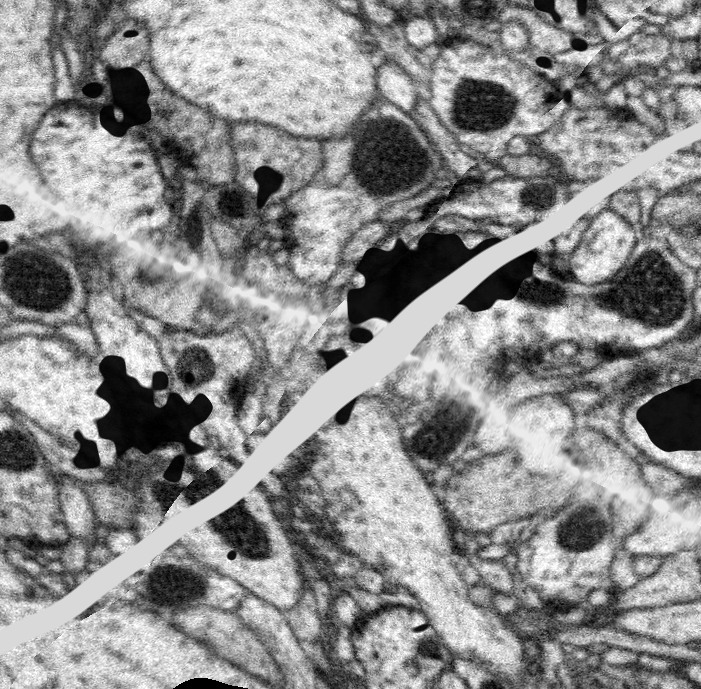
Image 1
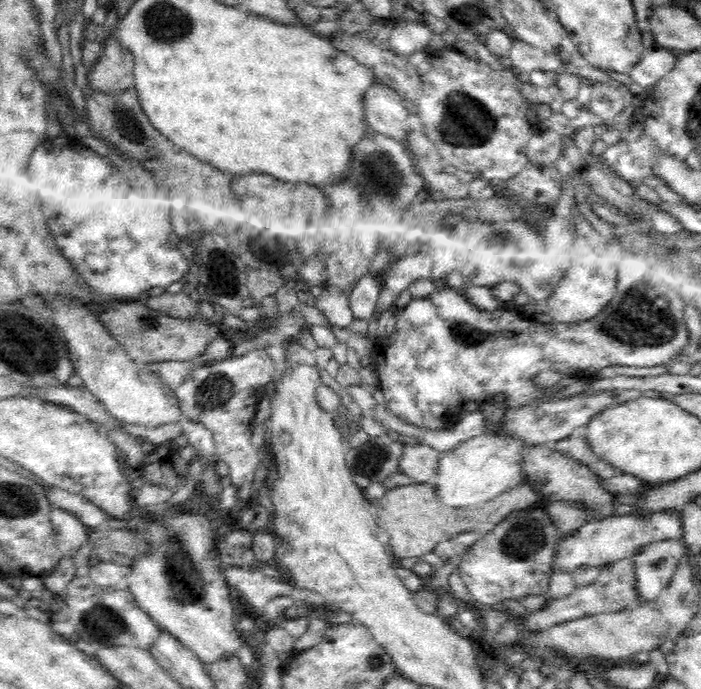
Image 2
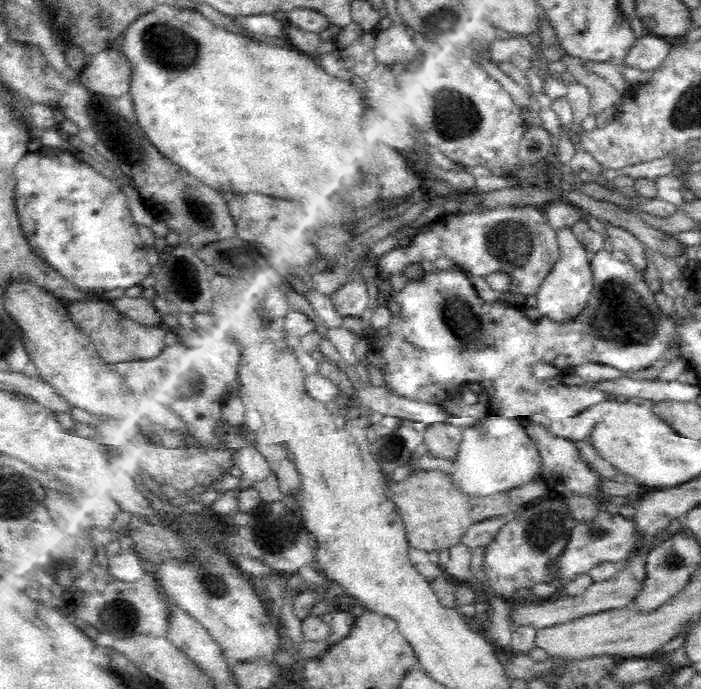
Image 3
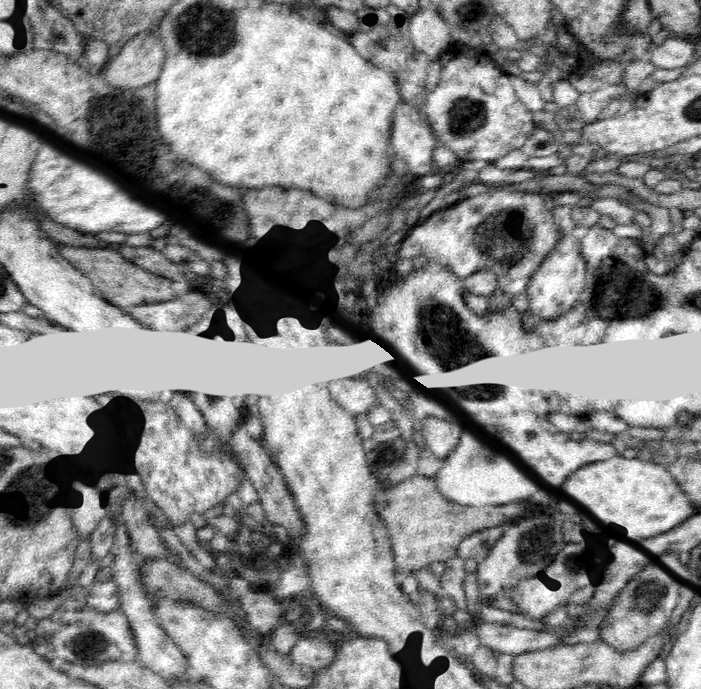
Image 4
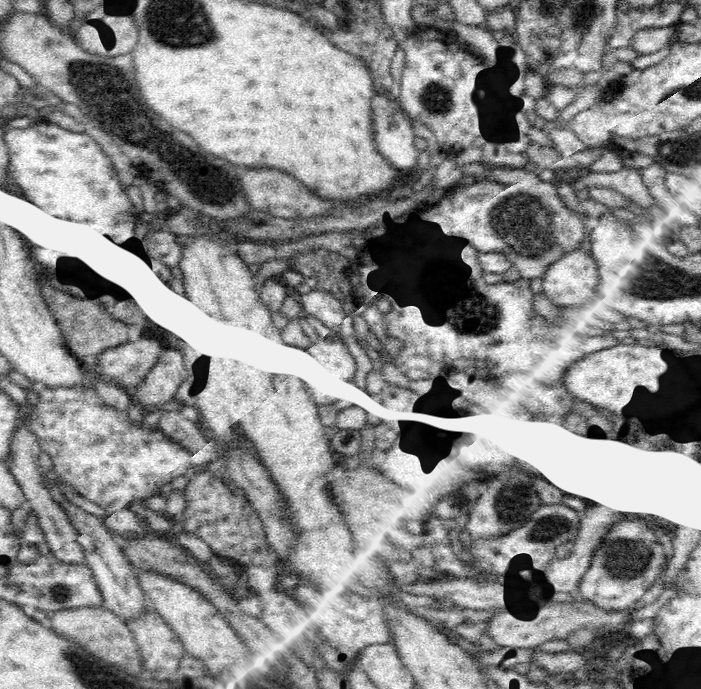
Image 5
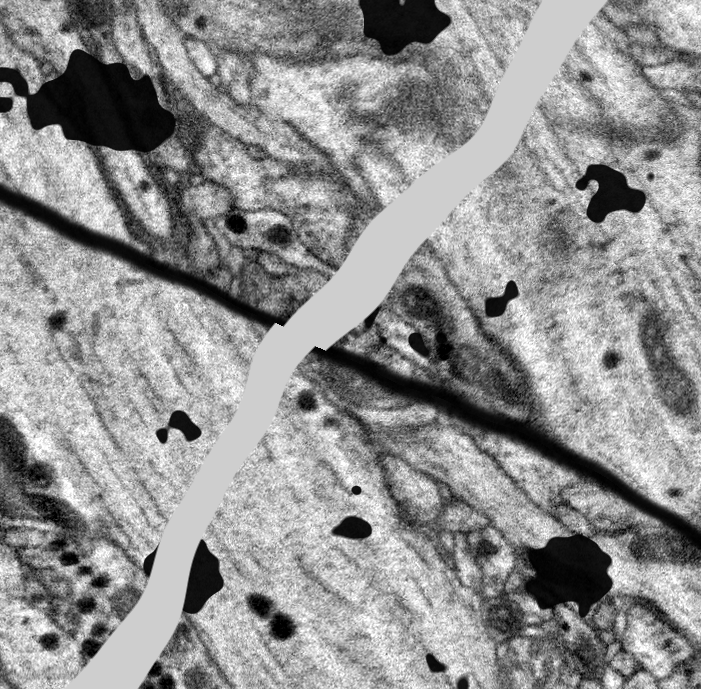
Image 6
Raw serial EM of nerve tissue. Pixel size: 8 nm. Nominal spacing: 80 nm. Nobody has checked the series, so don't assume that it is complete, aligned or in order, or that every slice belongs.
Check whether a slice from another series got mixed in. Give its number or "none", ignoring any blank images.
6

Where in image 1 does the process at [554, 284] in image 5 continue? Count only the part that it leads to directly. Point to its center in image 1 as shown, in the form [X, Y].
[608, 241]

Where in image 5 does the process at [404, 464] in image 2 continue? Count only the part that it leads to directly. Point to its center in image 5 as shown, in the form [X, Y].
[400, 405]

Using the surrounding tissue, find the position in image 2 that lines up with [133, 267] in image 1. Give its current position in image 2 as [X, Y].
[131, 323]

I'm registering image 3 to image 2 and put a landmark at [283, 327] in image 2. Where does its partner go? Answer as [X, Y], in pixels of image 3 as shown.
[256, 319]

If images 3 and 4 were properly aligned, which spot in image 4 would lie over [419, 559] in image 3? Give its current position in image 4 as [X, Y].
[408, 574]

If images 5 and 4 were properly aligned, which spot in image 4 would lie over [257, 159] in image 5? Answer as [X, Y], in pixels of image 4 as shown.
[277, 184]

